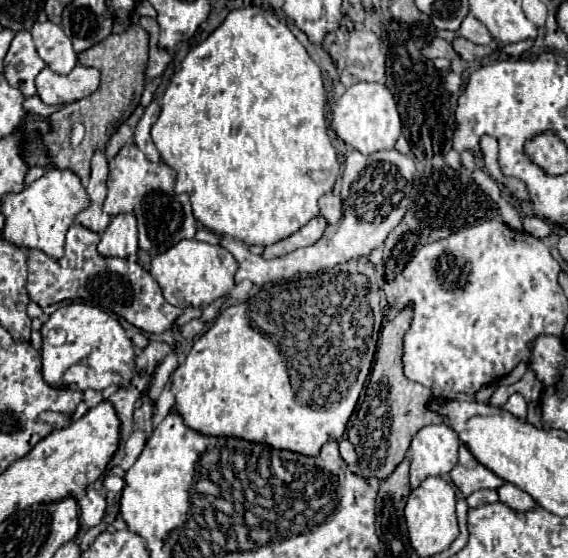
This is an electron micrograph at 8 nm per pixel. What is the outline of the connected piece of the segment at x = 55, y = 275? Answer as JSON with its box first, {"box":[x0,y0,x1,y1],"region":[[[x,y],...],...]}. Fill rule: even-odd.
{"box":[27,224,181,334],"region":[[[73,224],[67,232],[65,254],[59,262],[47,258],[47,254],[39,250],[31,250],[27,258],[29,298],[41,308],[63,300],[81,300],[91,306],[99,306],[111,314],[117,314],[145,332],[161,334],[163,330],[169,330],[181,314],[181,308],[169,304],[163,298],[163,292],[155,278],[149,274],[149,270],[145,270],[137,262],[127,262],[121,258],[103,258],[97,252],[97,244],[99,234],[79,224]]]}

